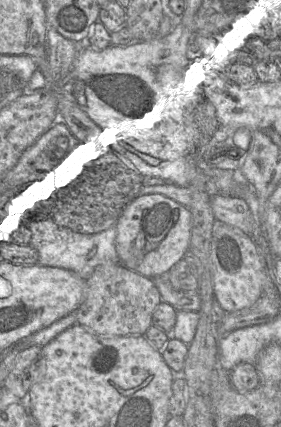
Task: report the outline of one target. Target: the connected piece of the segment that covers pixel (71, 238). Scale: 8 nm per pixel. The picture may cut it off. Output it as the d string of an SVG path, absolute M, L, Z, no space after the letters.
M49 217L34 219L26 227L31 232L28 245L37 251L40 265L64 268L86 280L98 265L121 262L116 250L115 227L94 234L81 234L57 225Z

